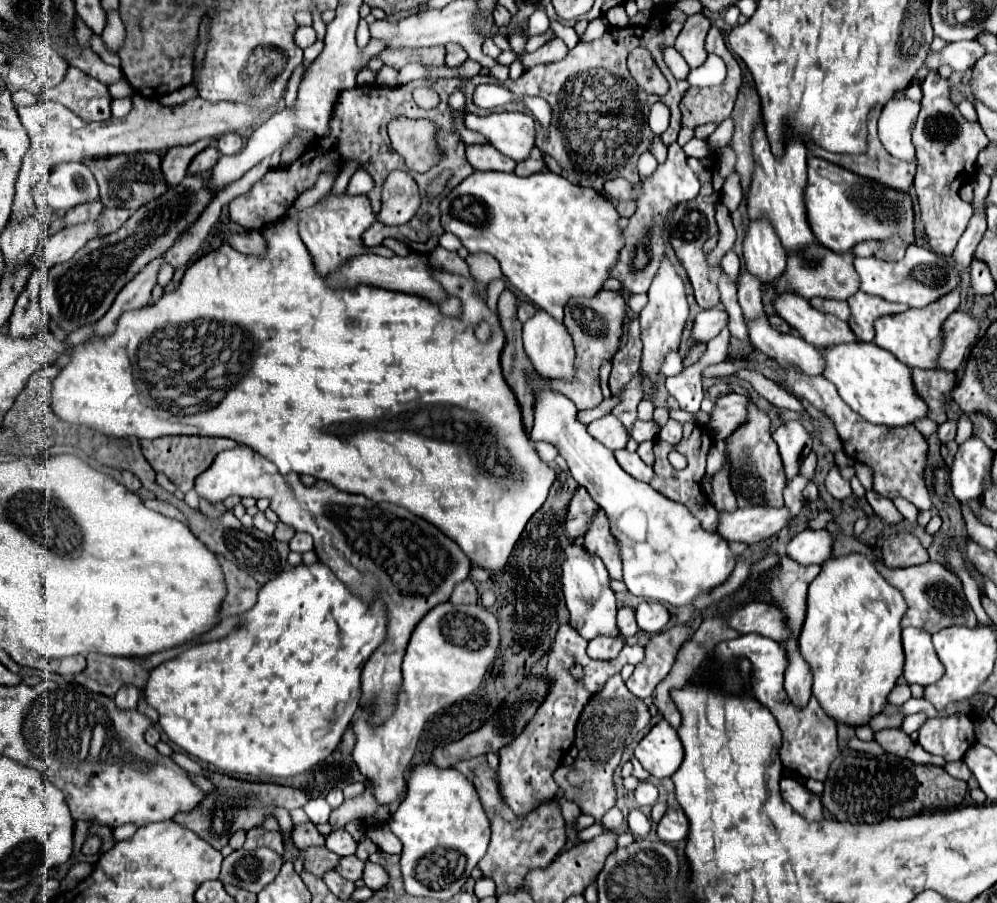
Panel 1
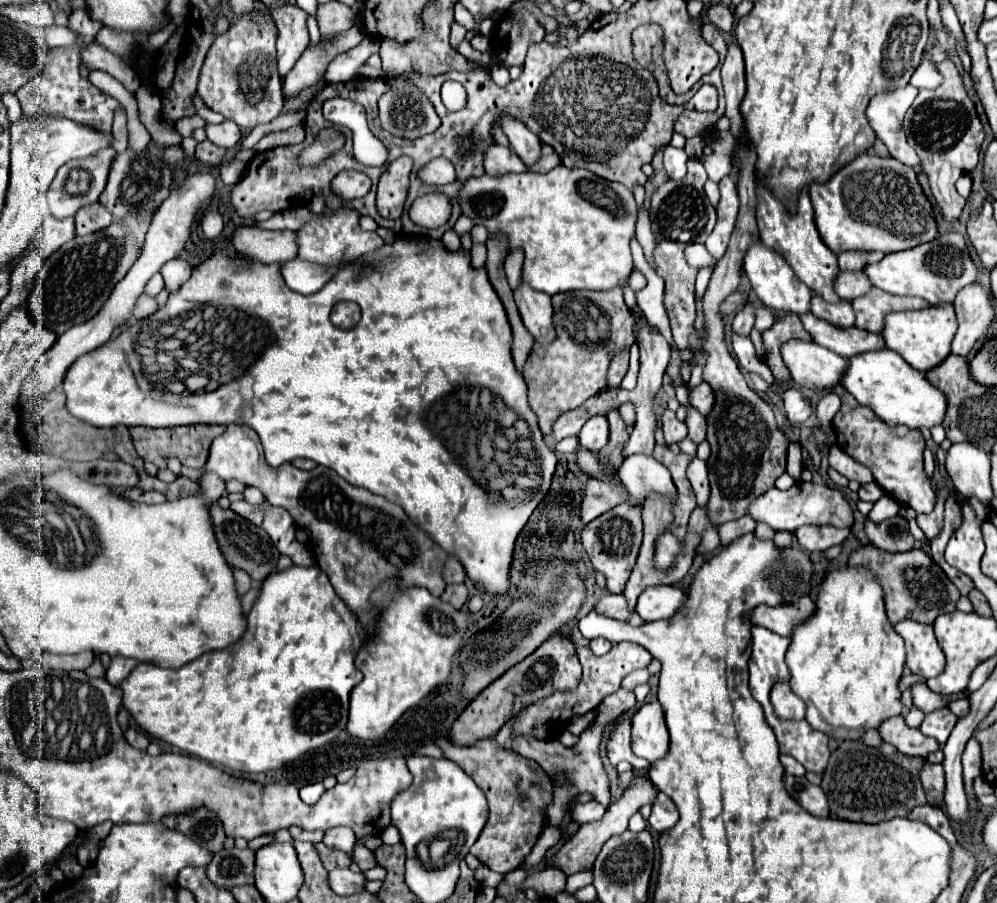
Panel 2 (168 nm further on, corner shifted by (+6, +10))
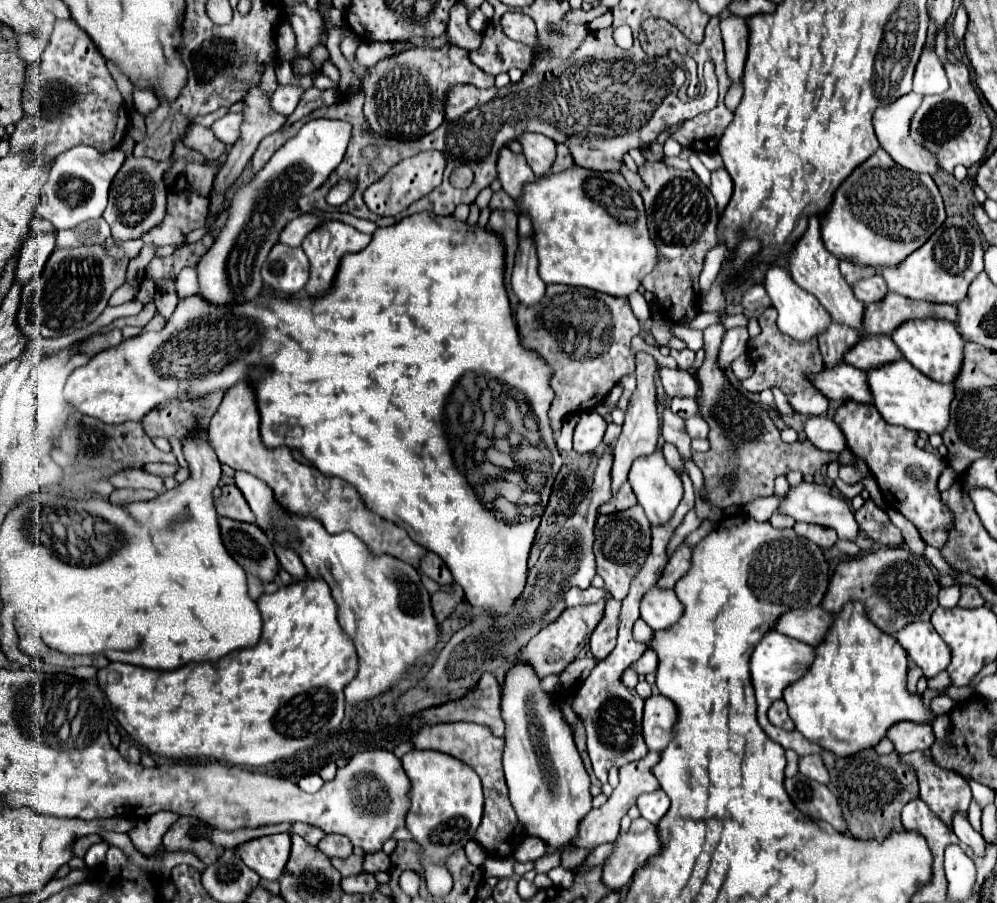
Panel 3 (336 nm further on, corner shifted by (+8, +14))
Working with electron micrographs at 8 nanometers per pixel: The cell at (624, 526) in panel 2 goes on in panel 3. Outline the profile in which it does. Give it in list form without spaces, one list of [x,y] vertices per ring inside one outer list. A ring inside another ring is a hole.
[[[632,506],[624,512],[598,516],[594,534],[596,534],[594,554],[598,562],[598,576],[602,576],[604,586],[614,600],[624,600],[628,594],[632,576],[638,574],[638,568],[642,568],[650,552],[650,522],[642,506]]]

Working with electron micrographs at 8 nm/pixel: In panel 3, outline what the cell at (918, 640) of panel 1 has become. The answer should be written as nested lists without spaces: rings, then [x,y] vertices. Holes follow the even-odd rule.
[[[914,622],[902,628],[896,634],[902,648],[914,660],[916,666],[922,668],[924,676],[936,676],[938,672],[946,670],[950,664],[950,648],[946,648],[944,640],[934,632],[930,622]]]

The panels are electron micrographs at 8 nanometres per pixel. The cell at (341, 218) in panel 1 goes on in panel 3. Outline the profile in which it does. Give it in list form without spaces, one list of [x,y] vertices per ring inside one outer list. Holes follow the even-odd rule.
[[[336,220],[322,224],[314,232],[310,232],[306,236],[306,240],[302,242],[302,248],[304,248],[304,252],[306,252],[308,260],[310,260],[310,280],[304,286],[306,294],[310,298],[326,296],[330,292],[332,284],[334,284],[334,278],[336,278],[336,272],[338,272],[338,266],[340,266],[340,258],[346,252],[360,252],[360,250],[364,250],[370,244],[370,240],[372,240],[372,236],[362,234],[354,226],[344,224],[344,222],[336,222]]]

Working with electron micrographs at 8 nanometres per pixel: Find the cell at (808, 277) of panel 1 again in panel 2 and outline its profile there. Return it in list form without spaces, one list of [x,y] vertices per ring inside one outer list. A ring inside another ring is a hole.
[[[840,270],[836,280],[834,280],[834,292],[842,300],[854,300],[862,294],[866,294],[872,288],[870,280],[864,276],[864,272],[848,272]]]

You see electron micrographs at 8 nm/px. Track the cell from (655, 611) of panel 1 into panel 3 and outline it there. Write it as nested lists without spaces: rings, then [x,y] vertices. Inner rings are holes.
[[[650,588],[640,604],[640,616],[652,630],[664,630],[678,622],[682,616],[682,604],[674,590]]]

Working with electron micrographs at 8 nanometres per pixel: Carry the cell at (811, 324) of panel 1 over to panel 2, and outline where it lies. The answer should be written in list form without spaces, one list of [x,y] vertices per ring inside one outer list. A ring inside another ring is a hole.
[[[812,312],[800,314],[800,320],[816,344],[820,344],[844,358],[860,354],[860,352],[868,352],[868,350],[878,350],[884,346],[884,340],[880,334],[864,332],[856,326],[840,328],[836,324],[828,324],[826,320],[816,318]]]

